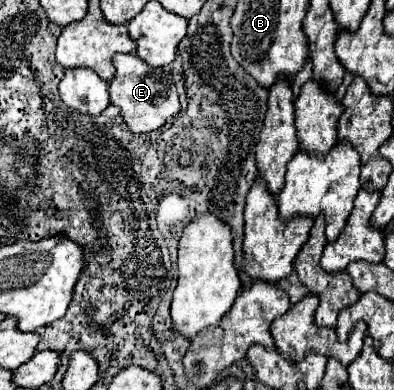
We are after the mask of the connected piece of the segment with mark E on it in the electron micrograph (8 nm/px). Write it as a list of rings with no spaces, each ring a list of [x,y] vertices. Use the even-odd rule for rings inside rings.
[[[116,54],[114,66],[116,76],[110,82],[110,102],[120,108],[120,114],[130,132],[152,132],[164,126],[168,118],[180,112],[176,86],[168,68],[148,68],[148,64],[138,60],[136,54]]]

